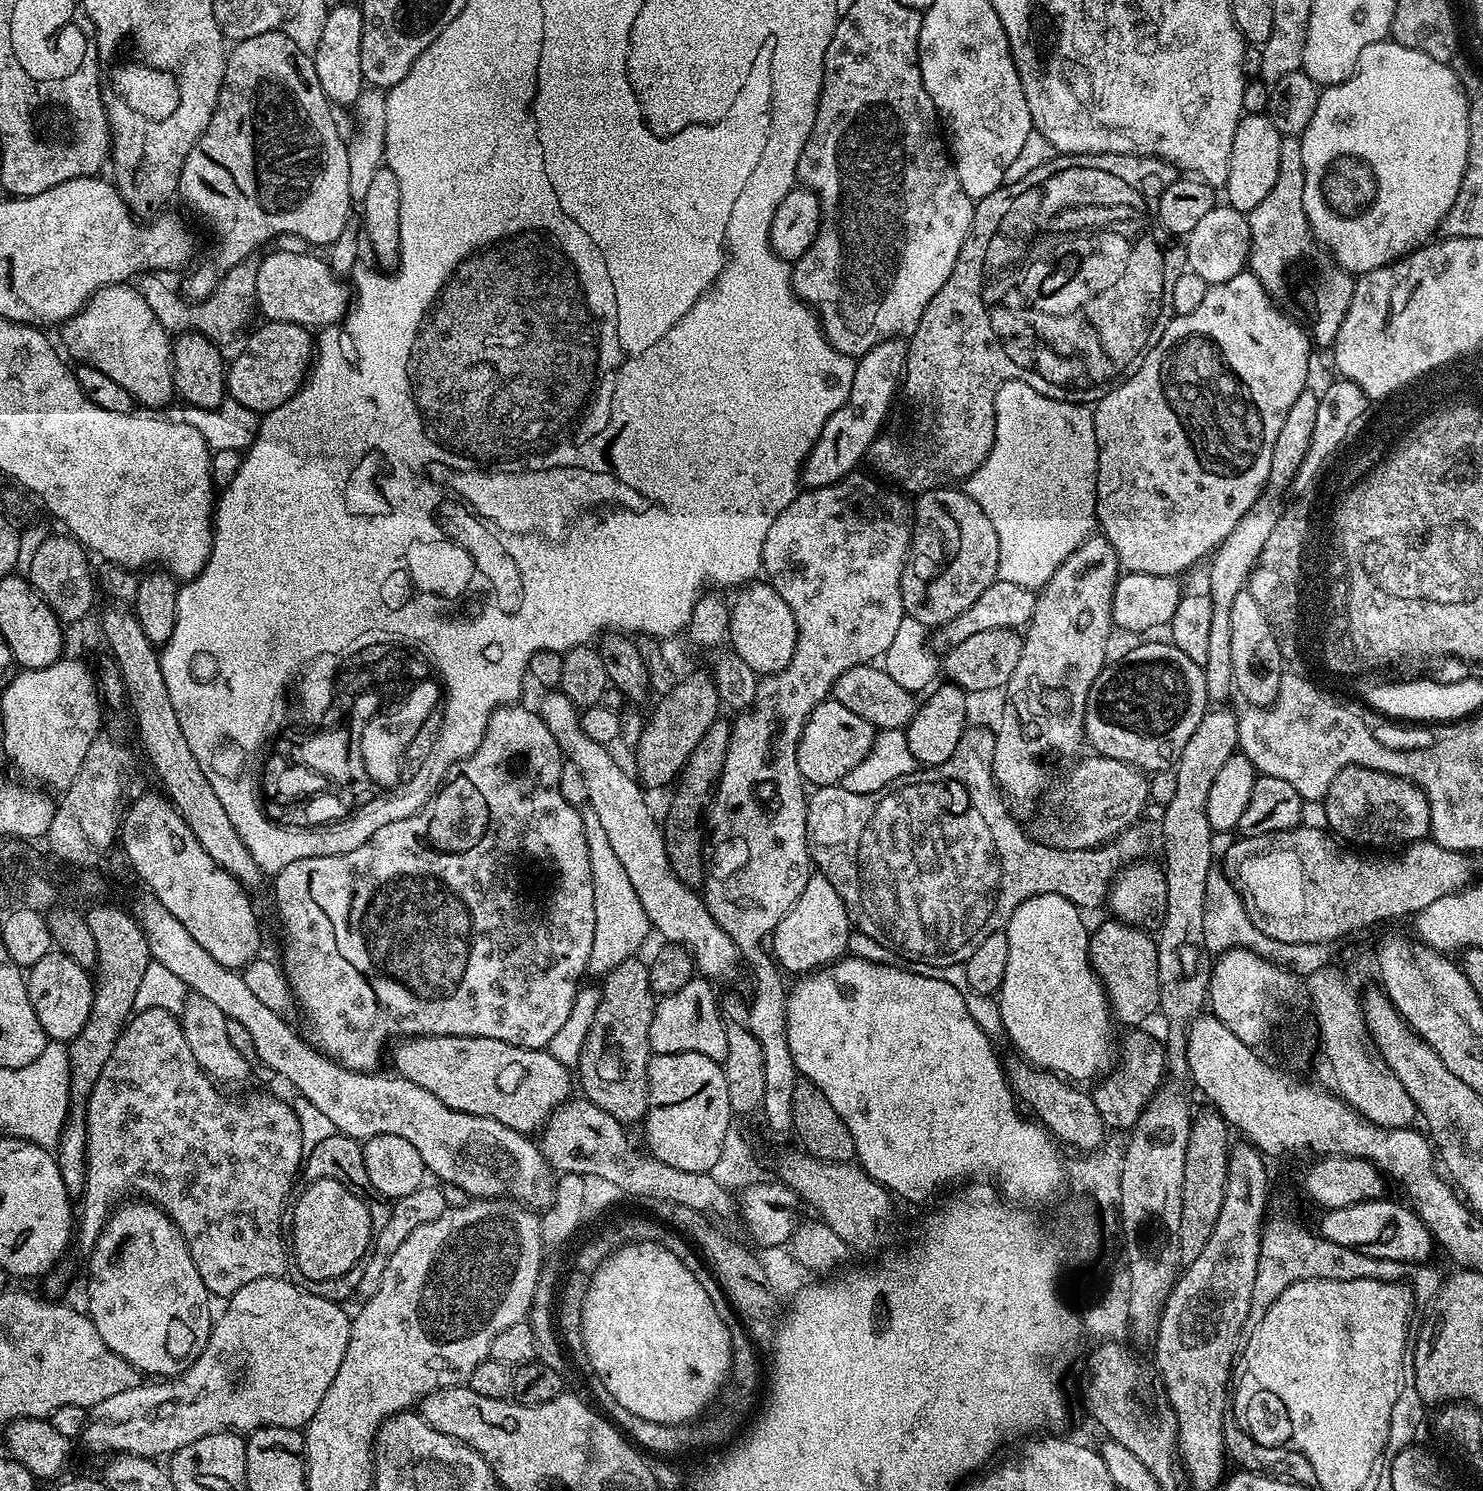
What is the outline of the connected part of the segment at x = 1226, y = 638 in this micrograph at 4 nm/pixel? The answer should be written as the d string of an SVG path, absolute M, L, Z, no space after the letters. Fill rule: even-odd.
M1280 466L1274 472L1274 480L1268 480L1263 492L1250 506L1250 510L1234 526L1234 530L1211 553L1212 565L1208 568L1208 588L1206 595L1212 600L1214 614L1210 617L1210 635L1206 662L1203 664L1204 677L1206 678L1206 694L1209 701L1224 702L1234 692L1232 682L1232 667L1230 666L1230 609L1234 606L1234 598L1245 589L1248 575L1256 565L1257 558L1262 554L1262 546L1266 546L1266 538L1270 538L1285 499L1284 491L1296 483L1295 474L1288 474L1288 466Z

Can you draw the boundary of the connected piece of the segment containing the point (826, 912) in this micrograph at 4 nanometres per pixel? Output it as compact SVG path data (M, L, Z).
M812 874L806 888L794 906L771 932L773 944L770 949L775 963L785 973L807 974L818 968L826 968L848 952L848 939L854 931L848 919L848 911L838 898L838 890L830 886L825 876Z

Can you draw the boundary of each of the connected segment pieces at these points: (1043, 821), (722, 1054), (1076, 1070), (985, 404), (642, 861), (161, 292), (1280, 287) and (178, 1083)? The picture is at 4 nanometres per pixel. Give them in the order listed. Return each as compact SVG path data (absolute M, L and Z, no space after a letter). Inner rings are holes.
M1088 754L1053 790L1052 801L1040 816L1038 839L1052 848L1098 848L1133 827L1149 804L1148 776L1141 769L1116 758Z
M693 978L686 982L686 986L680 990L657 999L654 1018L650 1022L650 1046L655 1055L693 1052L694 1054L702 1054L711 1060L723 1062L726 1058L726 1030L722 1026L722 1018L720 1017L718 992L715 992L711 987L715 988L707 979Z
M1038 894L1034 898L1026 898L1026 902L1022 902L1022 906L1018 906L1018 910L1014 910L1006 929L1010 942L1010 955L1006 957L1006 974L1002 978L1002 986L998 993L1002 1026L1007 1043L1012 1043L1020 1051L1017 1053L1035 1068L1045 1068L1046 1071L1054 1072L1072 1082L1084 1082L1080 1080L1092 1079L1095 1081L1097 1078L1103 1077L1112 1071L1114 1061L1118 1056L1117 1045L1115 1043L1112 1045L1112 1024L1114 1025L1112 1009L1108 1007L1108 995L1105 994L1095 970L1092 969L1092 963L1088 960L1090 928L1089 925L1084 925L1084 920L1080 916L1083 916L1081 909L1066 898L1062 898L1062 894Z
M1109 152L1089 156L1056 154L1036 170L1030 170L1030 174L1022 178L1022 182L1004 184L998 190L994 190L994 194L975 201L972 230L958 254L958 262L954 262L954 270L950 270L950 278L946 278L942 290L938 290L938 294L930 298L930 306L926 306L918 326L911 332L907 341L908 357L904 363L902 392L912 399L912 433L909 434L908 440L887 434L877 436L875 442L869 446L866 457L866 464L873 468L871 471L881 481L905 493L912 492L911 494L929 492L931 488L956 482L952 480L967 481L969 476L973 476L984 465L994 446L996 391L1011 380L1026 382L1034 390L1038 390L1038 394L1051 400L1085 406L1095 405L1097 400L1110 394L1110 390L1125 384L1138 370L1138 366L1142 366L1146 354L1154 350L1154 346L1158 346L1158 338L1162 338L1166 326L1172 321L1174 282L1178 282L1180 273L1186 268L1185 249L1172 248L1173 241L1166 238L1156 214L1160 195L1171 184L1176 183L1177 179L1177 168L1170 162L1158 159L1157 156L1131 156Z
M552 690L538 705L540 716L546 722L554 742L558 742L567 763L573 764L585 778L587 807L598 814L603 830L614 853L618 856L630 883L637 891L642 907L649 915L651 927L660 931L667 943L680 944L690 951L695 960L695 971L709 981L724 980L736 972L738 951L734 941L719 928L710 916L701 893L688 888L674 874L668 861L664 834L661 825L652 817L648 804L644 801L645 789L638 783L631 771L627 772L603 744L586 738L580 728L580 712L563 692Z
M255 255L247 256L238 265L219 280L218 286L206 299L190 301L165 281L165 277L157 273L141 273L134 282L139 294L146 299L146 304L153 311L158 322L172 334L198 333L218 346L232 341L247 324L252 312L257 307L256 276L261 259Z
M1281 136L1278 179L1274 182L1274 190L1270 190L1270 194L1266 194L1266 198L1262 198L1262 202L1258 202L1258 206L1254 206L1254 210L1247 213L1248 229L1252 239L1248 247L1247 267L1258 278L1258 282L1262 282L1268 295L1281 309L1291 310L1297 317L1305 316L1309 320L1306 331L1313 345L1330 346L1338 338L1338 329L1342 327L1342 318L1346 318L1346 310L1350 310L1350 298L1354 298L1356 280L1353 273L1340 267L1336 259L1332 257L1332 253L1312 235L1312 227L1308 224L1306 210L1302 206L1303 185L1304 171L1302 170L1300 137Z
M155 1008L136 1012L129 1019L114 1046L114 1054L110 1054L106 1066L102 1066L102 1074L98 1074L98 1082L94 1082L94 1090L88 1103L88 1166L84 1195L78 1202L78 1223L74 1228L74 1242L76 1246L80 1246L81 1257L87 1258L92 1255L108 1217L116 1211L118 1205L136 1197L143 1198L150 1204L156 1204L180 1227L180 1232L184 1235L190 1254L194 1258L194 1266L213 1297L233 1296L238 1290L242 1290L242 1286L246 1286L246 1282L254 1282L254 1278L285 1275L290 1264L290 1256L286 1251L286 1232L282 1225L290 1197L294 1192L292 1183L295 1182L296 1175L297 1178L301 1175L306 1157L302 1148L302 1129L298 1115L288 1100L279 1100L276 1096L260 1096L253 1104L235 1104L219 1091L223 1092L216 1081L204 1073L202 1066L198 1066L198 1058L194 1058L190 1046L186 1046L186 1034L180 1029L179 1019L173 1013Z

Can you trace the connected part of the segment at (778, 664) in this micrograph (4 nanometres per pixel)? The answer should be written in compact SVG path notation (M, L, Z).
M752 582L741 587L736 596L736 605L731 605L728 613L728 639L731 651L736 653L750 670L756 672L757 677L769 676L778 670L782 670L790 662L790 658L796 649L798 638L798 626L794 622L794 614L790 614L790 606L782 602L782 594L778 594L767 582Z

